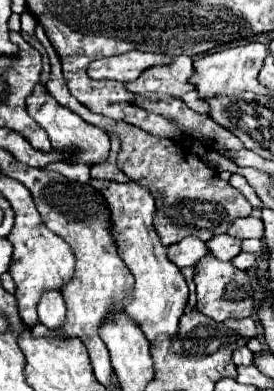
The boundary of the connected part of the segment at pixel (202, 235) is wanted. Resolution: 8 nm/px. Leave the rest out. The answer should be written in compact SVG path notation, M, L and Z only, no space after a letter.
M42 25L36 27L36 37L46 47L48 57L50 57L50 65L52 65L52 73L50 73L50 81L48 81L50 95L62 107L80 115L86 123L96 125L106 131L116 131L122 139L122 147L118 153L118 167L132 181L148 187L150 193L154 195L154 199L156 199L156 193L160 193L160 199L156 199L154 225L156 225L158 235L164 245L178 243L190 235L194 235L202 241L208 241L220 233L226 233L230 229L230 223L234 223L234 219L248 217L252 213L252 205L246 201L246 197L240 191L236 191L228 181L222 181L216 169L210 169L204 161L194 157L194 153L190 153L180 143L153 136L139 127L126 123L126 121L114 121L110 117L96 115L88 107L78 103L78 99L72 97L70 89L66 87L66 81L62 77L60 57L56 53L56 49L52 47L52 43L48 41Z

